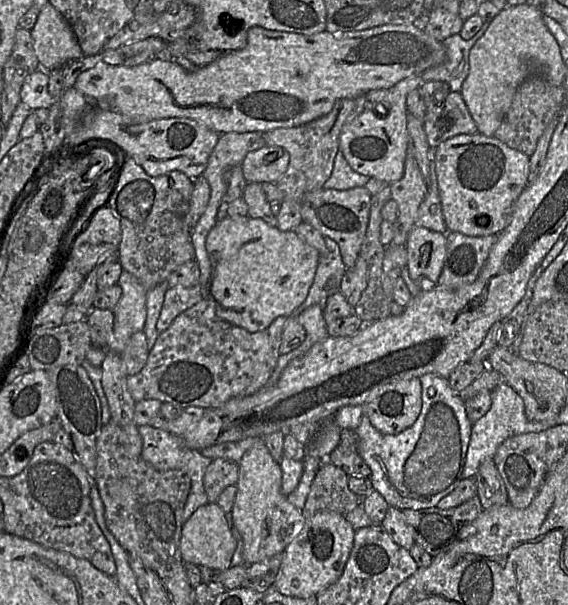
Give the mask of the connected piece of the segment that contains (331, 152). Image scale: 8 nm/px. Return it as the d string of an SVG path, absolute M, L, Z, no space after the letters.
M365 95L340 99L329 113L311 122L263 133L263 140L267 145L282 147L290 156L286 172L275 182L277 188L283 193L283 201L277 213L277 227L281 231L294 230L303 222L300 211L301 198L308 192L323 188L324 183L331 176L334 160L339 152L339 136L342 129L352 118L364 112L366 107Z

